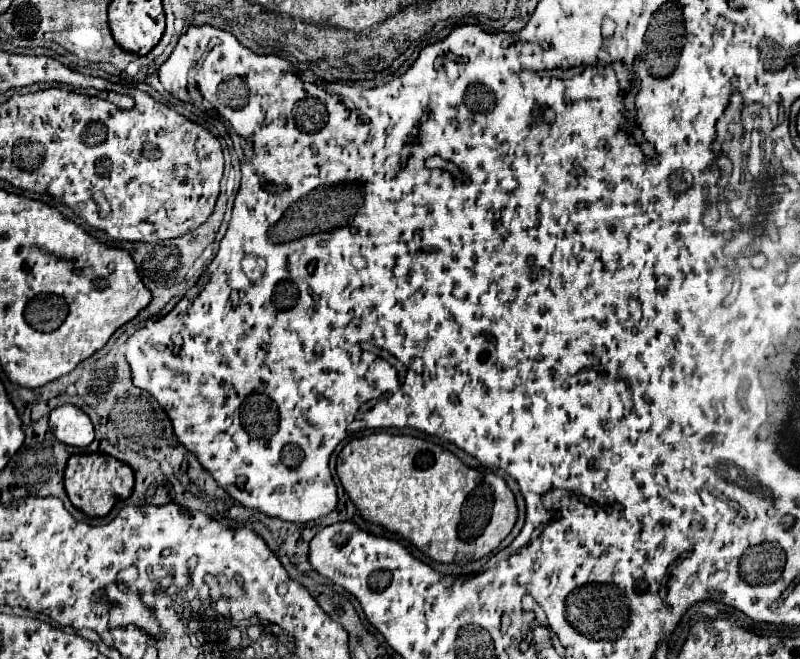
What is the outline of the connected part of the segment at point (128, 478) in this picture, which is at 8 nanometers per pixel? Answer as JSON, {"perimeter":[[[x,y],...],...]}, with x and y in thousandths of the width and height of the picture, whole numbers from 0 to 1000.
{"perimeter":[[[93,689],[80,716],[80,741],[93,771],[108,783],[133,783],[145,762],[155,762],[165,750],[168,716],[163,707],[128,689]]]}

